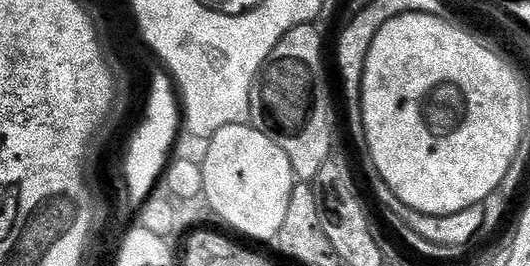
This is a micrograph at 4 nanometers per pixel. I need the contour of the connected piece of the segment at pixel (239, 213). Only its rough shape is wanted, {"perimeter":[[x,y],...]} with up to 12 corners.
{"perimeter":[[254,124],[221,127],[202,196],[227,225],[274,242],[297,178]]}

